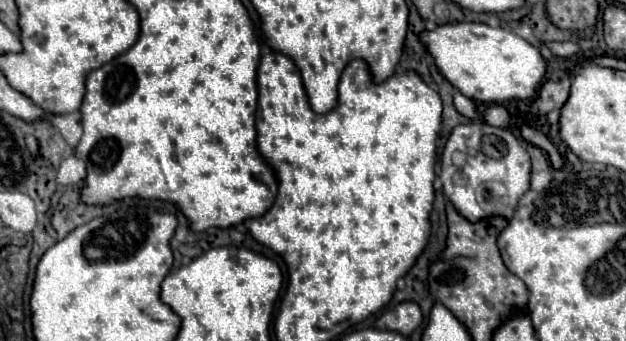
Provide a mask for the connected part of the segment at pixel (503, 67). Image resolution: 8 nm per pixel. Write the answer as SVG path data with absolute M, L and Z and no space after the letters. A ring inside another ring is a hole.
M448 23L440 25L434 31L426 31L420 35L424 45L430 49L440 73L458 87L466 97L478 103L504 103L510 99L534 99L536 91L540 91L540 83L546 81L548 63L542 57L540 49L520 35L506 31L502 27L490 27L486 23Z

